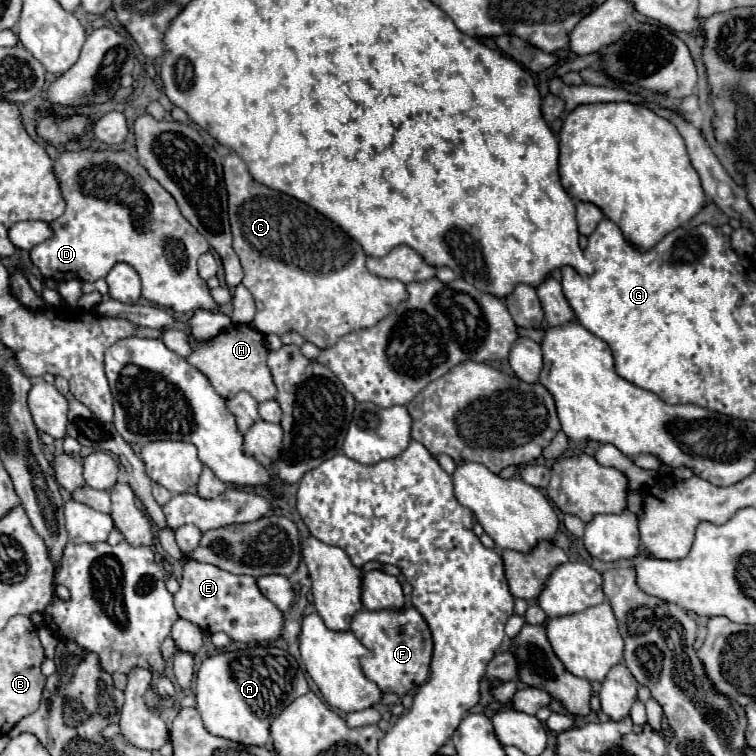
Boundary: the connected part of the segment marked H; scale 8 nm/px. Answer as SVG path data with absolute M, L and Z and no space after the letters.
M230 324L210 340L196 340L190 328L186 328L184 332L192 346L192 352L186 360L210 380L216 394L220 394L224 400L236 396L240 390L248 392L256 402L266 402L276 398L276 386L266 366L268 348L266 348L266 336L262 332L254 330L248 324Z

